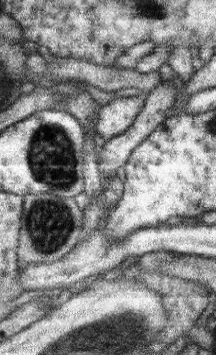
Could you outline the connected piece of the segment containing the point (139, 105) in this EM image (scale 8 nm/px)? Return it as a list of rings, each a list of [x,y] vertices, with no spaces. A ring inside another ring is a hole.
[[[147,94],[112,100],[100,111],[100,134],[108,140],[129,131],[147,104]]]

